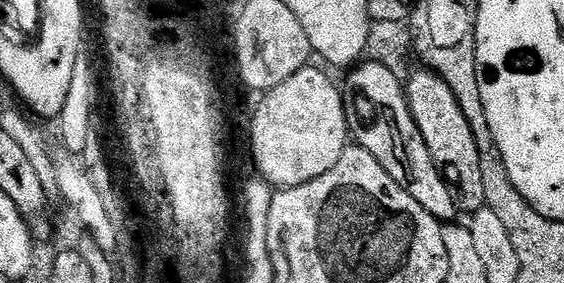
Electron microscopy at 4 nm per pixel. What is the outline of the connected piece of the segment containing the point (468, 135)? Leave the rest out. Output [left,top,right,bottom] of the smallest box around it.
[405,66,485,214]

